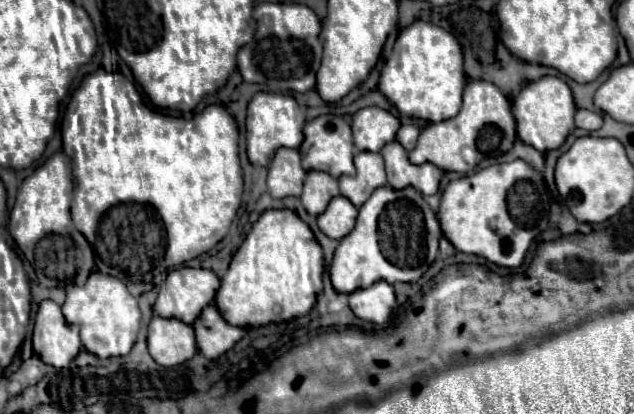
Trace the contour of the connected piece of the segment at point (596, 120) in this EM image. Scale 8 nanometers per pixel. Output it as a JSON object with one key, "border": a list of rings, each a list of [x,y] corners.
{"border":[[[578,109],[576,111],[576,127],[586,129],[586,131],[596,131],[602,127],[602,115],[596,111],[588,109]]]}

